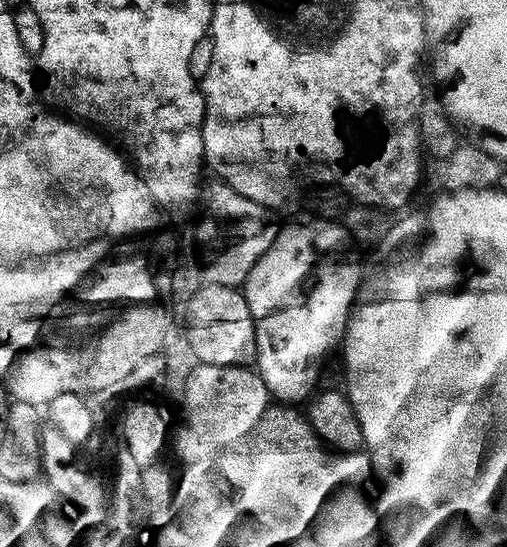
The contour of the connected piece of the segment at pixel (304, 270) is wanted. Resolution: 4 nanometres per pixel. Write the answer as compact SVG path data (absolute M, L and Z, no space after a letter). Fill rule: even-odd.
M307 218L308 220L296 220L293 222L293 224L288 224L285 226L285 228L281 227L279 231L277 231L276 237L274 238L274 242L270 242L270 246L266 250L266 254L262 254L262 258L258 258L258 262L254 266L254 270L250 270L250 274L246 279L244 279L243 285L242 285L242 291L244 294L244 297L246 298L246 302L250 306L250 314L252 315L252 321L254 322L254 330L256 331L256 358L254 361L254 368L255 371L260 373L260 376L264 379L266 382L266 386L268 387L268 394L269 397L273 401L279 402L281 405L284 406L296 406L299 405L299 400L307 401L309 397L313 395L317 391L318 385L316 385L316 379L320 376L320 367L324 364L324 359L327 358L328 355L331 354L332 351L337 351L338 345L345 339L347 330L348 330L348 322L352 315L352 305L356 303L356 294L360 290L360 282L362 279L362 264L360 268L360 260L358 257L356 257L356 252L354 249L352 249L352 246L354 246L353 241L350 239L350 235L347 231L347 229L344 228L343 223L340 222L333 222L330 220L322 220L319 218Z

